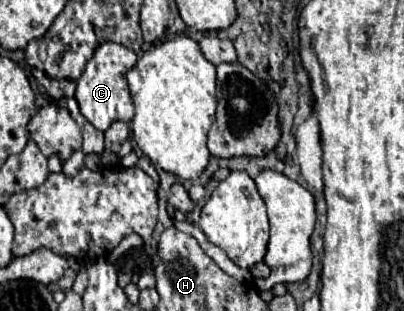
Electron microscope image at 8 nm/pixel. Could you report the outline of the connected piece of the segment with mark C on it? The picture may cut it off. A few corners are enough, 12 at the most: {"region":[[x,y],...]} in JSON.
{"region":[[103,43],[75,99],[99,131],[133,119],[125,73],[137,55]]}

